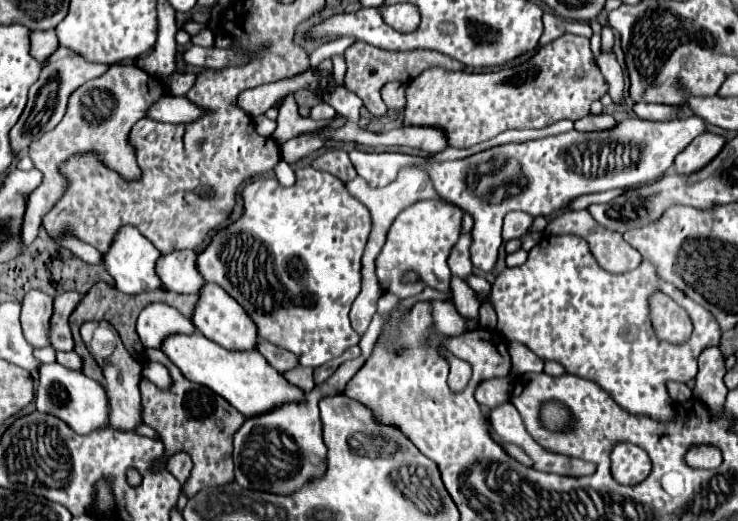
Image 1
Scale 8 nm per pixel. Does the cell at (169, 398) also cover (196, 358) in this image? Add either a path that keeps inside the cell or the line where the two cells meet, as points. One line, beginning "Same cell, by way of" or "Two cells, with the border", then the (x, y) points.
Two cells, with the border (159, 348), (181, 370), (182, 376), (185, 376), (193, 383), (204, 385), (211, 389), (211, 391), (217, 392), (246, 418)

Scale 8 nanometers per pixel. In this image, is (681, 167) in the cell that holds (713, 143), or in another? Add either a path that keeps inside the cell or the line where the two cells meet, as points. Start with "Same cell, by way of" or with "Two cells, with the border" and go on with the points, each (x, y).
Same cell, by way of (689, 158), (680, 160)

